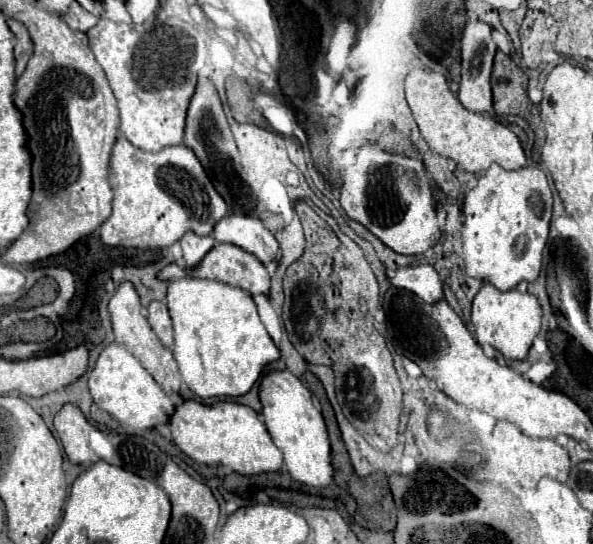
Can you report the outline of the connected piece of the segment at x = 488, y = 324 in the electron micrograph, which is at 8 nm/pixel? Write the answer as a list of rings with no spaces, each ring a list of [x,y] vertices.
[[[483,283],[479,293],[473,299],[473,307],[471,307],[471,321],[475,325],[475,337],[481,345],[489,343],[493,345],[497,351],[501,351],[507,359],[525,359],[527,351],[534,349],[536,352],[549,352],[546,341],[546,333],[558,327],[556,315],[553,312],[553,321],[549,327],[545,327],[545,313],[543,307],[539,305],[537,297],[531,293],[519,293],[517,289],[509,289],[509,291],[499,291],[497,287],[493,287],[491,283]]]

